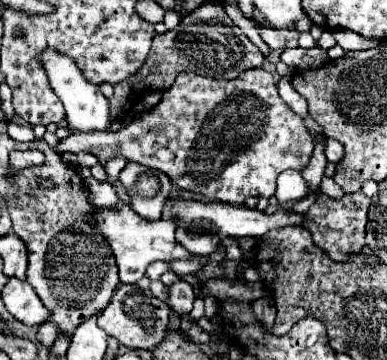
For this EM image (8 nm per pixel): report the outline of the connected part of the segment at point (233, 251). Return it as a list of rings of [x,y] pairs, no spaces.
[[[225,239],[225,251],[227,251],[225,261],[235,261],[235,259],[241,259],[241,249],[239,249],[237,239]]]

